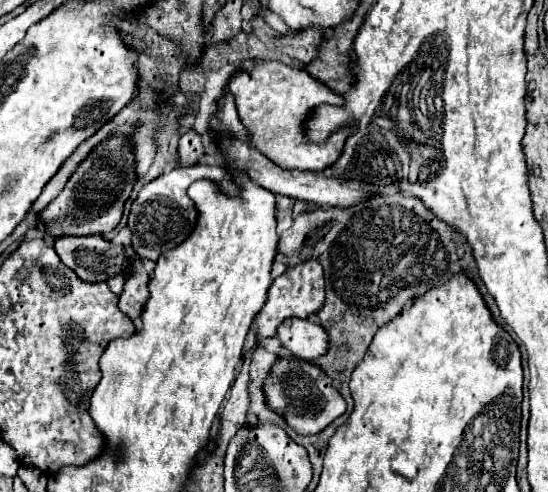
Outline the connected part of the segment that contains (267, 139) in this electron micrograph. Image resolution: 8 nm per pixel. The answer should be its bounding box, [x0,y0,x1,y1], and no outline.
[228,62,356,170]

